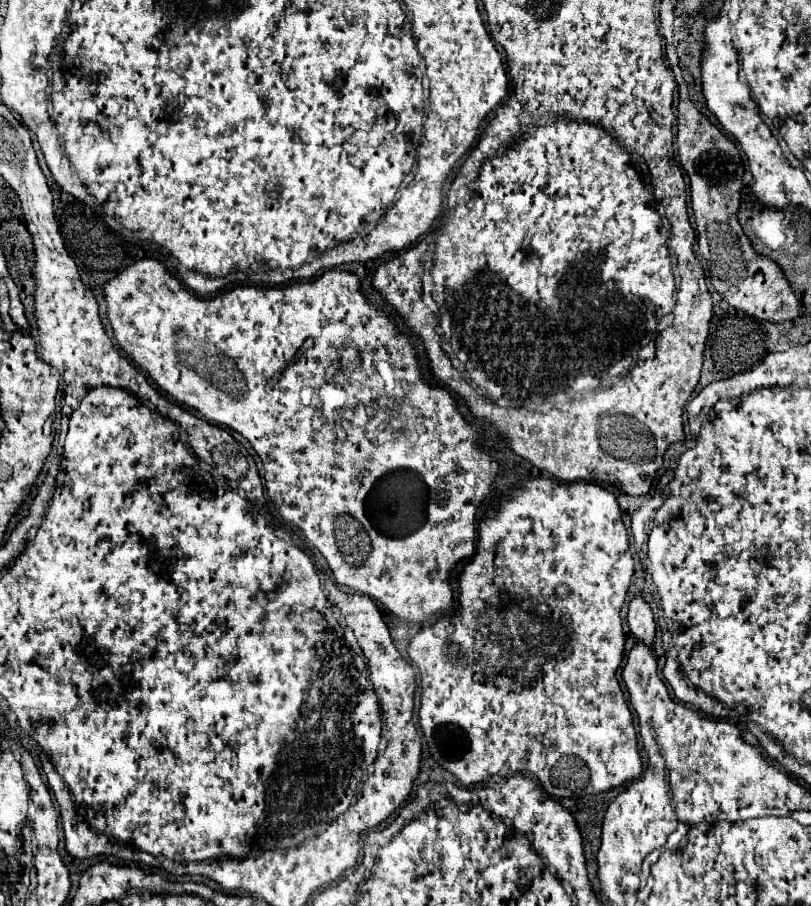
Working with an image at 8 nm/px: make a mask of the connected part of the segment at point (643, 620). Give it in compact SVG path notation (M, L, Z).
M636 595L630 605L628 605L628 627L630 633L638 639L642 639L644 643L652 643L654 639L654 619L652 619L652 607L640 597Z

